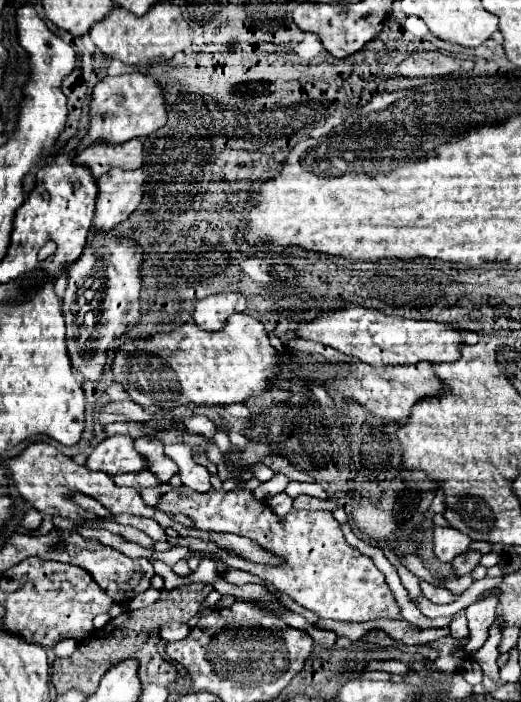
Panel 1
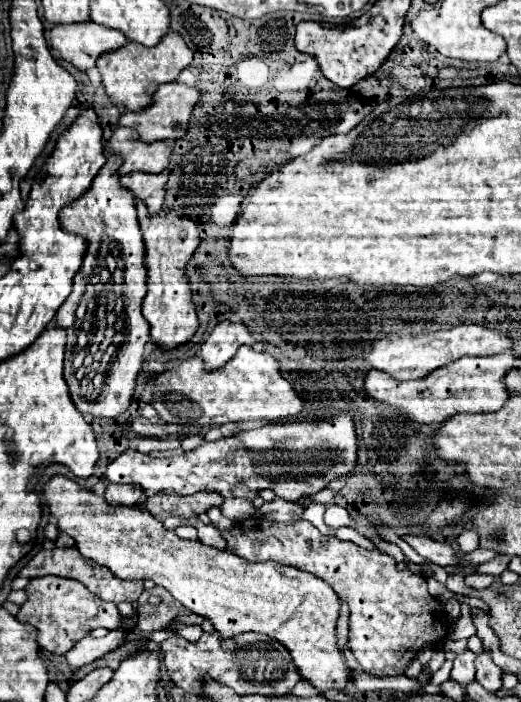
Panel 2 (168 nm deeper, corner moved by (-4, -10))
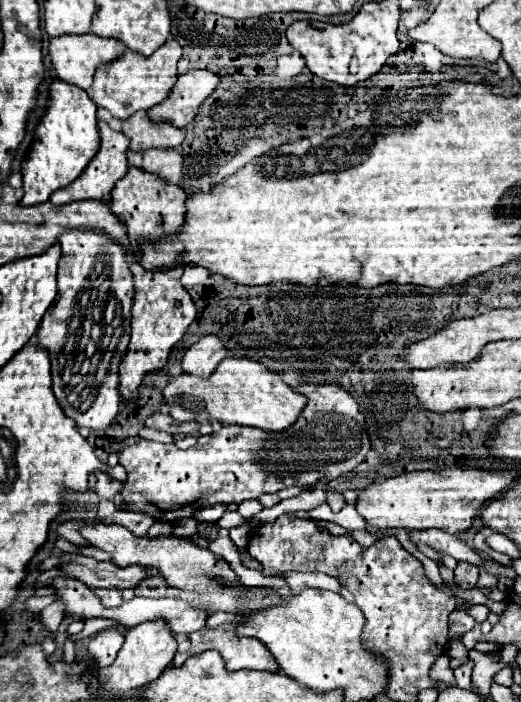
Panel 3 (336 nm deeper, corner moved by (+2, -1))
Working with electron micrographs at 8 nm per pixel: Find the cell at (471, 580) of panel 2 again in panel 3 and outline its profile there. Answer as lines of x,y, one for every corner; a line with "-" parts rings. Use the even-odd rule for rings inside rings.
459,562
455,568
455,582
457,586
461,586
463,590
471,590
475,588
479,578
479,568
469,564
469,562

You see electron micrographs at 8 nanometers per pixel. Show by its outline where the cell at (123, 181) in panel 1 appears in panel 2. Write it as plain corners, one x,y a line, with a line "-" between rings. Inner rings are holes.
169,171
161,173
127,173
121,175
119,181
121,185
135,195
135,199
143,201
147,205
149,213
161,211
163,205
163,195
165,195
165,183
167,183

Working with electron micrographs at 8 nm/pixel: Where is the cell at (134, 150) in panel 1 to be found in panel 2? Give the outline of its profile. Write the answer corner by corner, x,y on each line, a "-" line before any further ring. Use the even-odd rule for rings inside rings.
117,127
111,135
111,139
105,141
105,155
121,155
123,165
119,167
119,173
159,173
169,165
169,153
171,149
163,141
155,143
143,143
133,129

